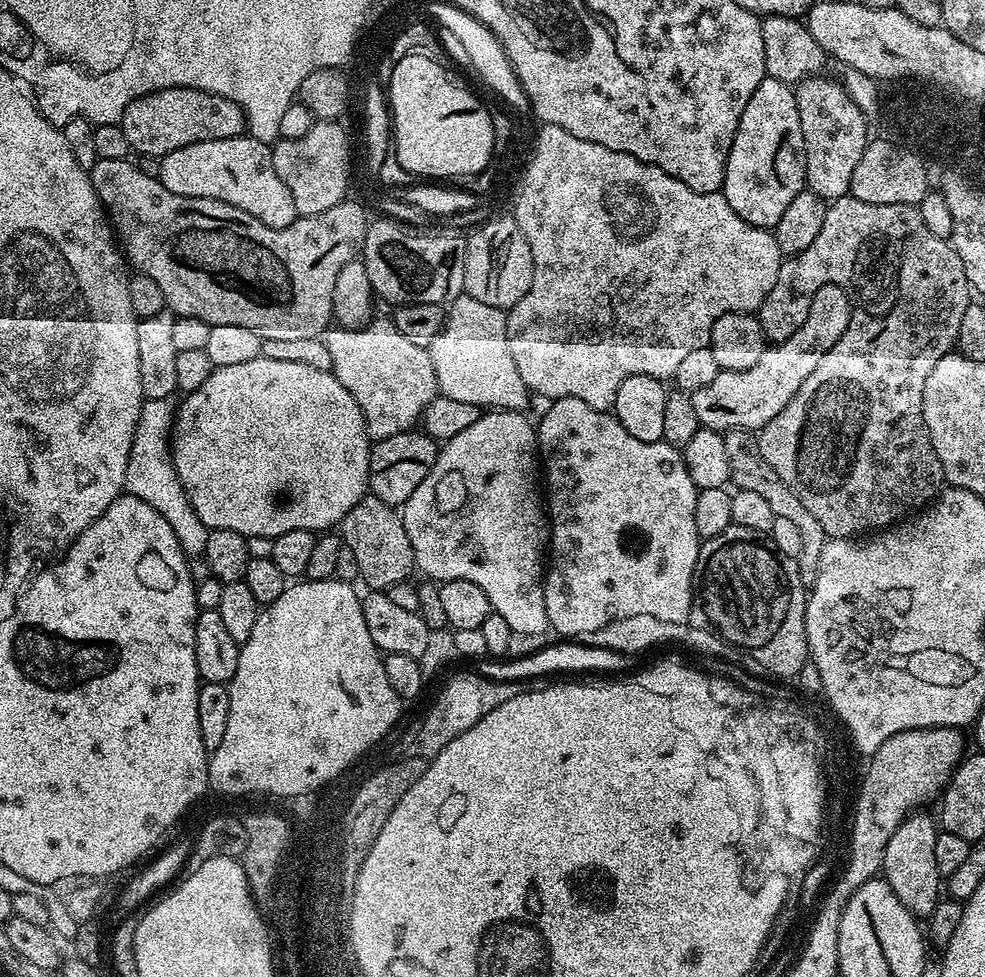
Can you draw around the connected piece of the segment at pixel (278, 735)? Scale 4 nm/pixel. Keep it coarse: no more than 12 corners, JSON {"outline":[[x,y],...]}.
{"outline":[[361,597],[261,611],[210,753],[232,796],[304,792],[396,716]]}

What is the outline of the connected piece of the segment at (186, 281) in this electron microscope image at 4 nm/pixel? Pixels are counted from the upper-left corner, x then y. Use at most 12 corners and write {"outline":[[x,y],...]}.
{"outline":[[131,159],[92,185],[167,311],[323,337],[370,223],[290,226],[170,194]]}

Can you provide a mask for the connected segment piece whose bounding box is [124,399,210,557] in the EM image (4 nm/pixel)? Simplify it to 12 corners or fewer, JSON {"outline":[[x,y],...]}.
{"outline":[[144,401],[124,486],[170,522],[185,556],[210,529],[172,461],[177,405]]}

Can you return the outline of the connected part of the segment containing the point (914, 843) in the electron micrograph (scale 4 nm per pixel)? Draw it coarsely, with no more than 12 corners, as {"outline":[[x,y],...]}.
{"outline":[[920,810],[884,847],[883,879],[927,918],[942,896],[938,828]]}

